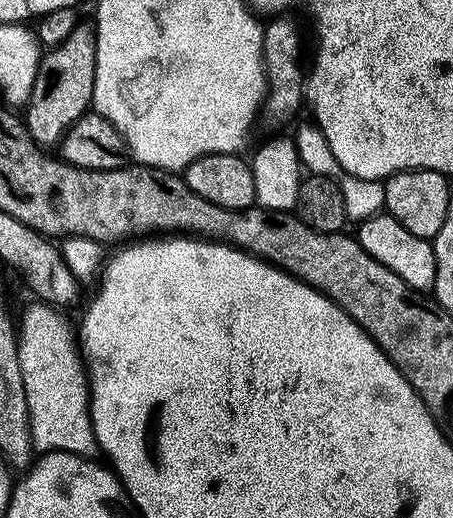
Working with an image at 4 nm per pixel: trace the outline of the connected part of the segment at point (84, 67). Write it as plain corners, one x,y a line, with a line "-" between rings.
85,23
77,24
62,42
52,46
40,58
29,101
23,109
25,126
36,145
56,146
71,127
71,123
90,112
95,91
96,62
97,31
92,24

